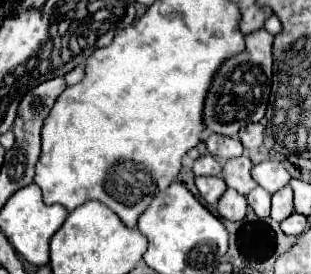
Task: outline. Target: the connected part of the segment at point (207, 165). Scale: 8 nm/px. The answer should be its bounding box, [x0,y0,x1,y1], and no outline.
[192,155,222,175]

